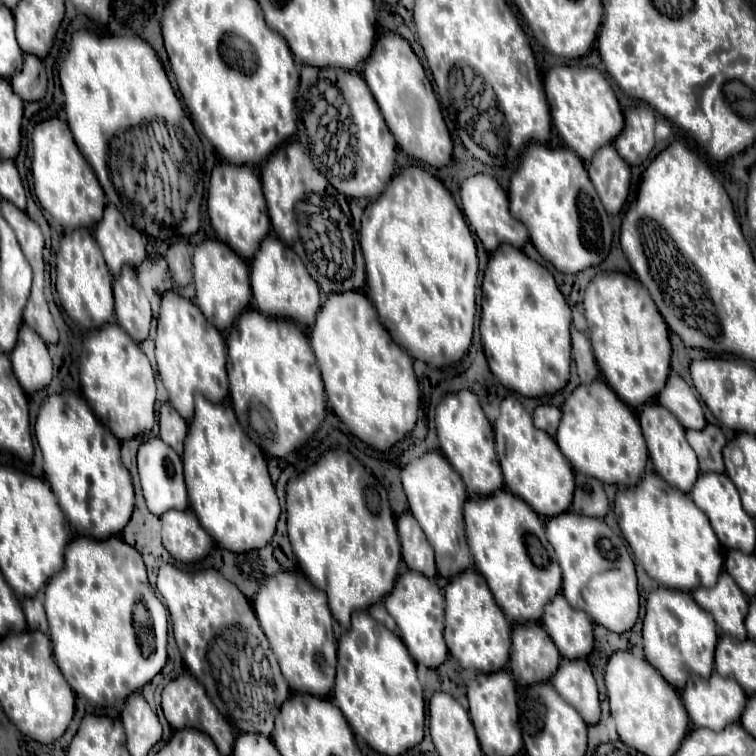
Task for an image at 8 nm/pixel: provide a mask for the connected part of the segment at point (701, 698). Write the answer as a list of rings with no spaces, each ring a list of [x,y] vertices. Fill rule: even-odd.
[[[716,671],[708,681],[700,681],[700,677],[692,677],[692,681],[688,681],[688,685],[680,695],[688,711],[688,717],[692,721],[692,727],[696,729],[704,727],[710,731],[722,731],[724,727],[740,721],[740,715],[746,705],[746,697],[740,685],[736,685],[736,681],[724,681],[724,677],[716,677]]]

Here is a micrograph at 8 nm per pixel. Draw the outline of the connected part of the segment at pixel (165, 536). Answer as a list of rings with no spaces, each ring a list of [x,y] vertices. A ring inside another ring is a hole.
[[[190,509],[168,511],[162,517],[162,545],[176,561],[194,563],[210,553],[212,539],[200,529]]]

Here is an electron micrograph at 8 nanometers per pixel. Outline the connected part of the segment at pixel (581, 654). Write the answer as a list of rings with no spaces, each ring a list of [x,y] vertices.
[[[558,593],[544,609],[544,627],[564,659],[586,659],[594,649],[592,619],[564,601]]]

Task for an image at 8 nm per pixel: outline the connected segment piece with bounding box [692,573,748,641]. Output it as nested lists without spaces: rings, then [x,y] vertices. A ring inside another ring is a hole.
[[[720,573],[720,581],[712,589],[696,589],[692,597],[704,611],[712,613],[720,633],[740,641],[746,639],[744,619],[748,613],[748,599],[728,573]]]

